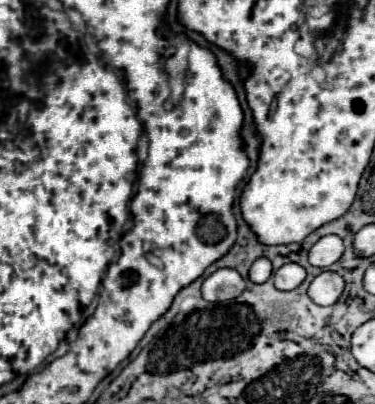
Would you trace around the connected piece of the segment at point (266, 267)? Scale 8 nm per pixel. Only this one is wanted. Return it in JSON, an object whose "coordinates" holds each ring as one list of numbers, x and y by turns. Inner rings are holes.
{"coordinates":[[265,257,257,259,257,261,251,265,251,269,249,269,249,279,251,279,253,283,265,283,271,275,273,275,271,261,265,259]]}

